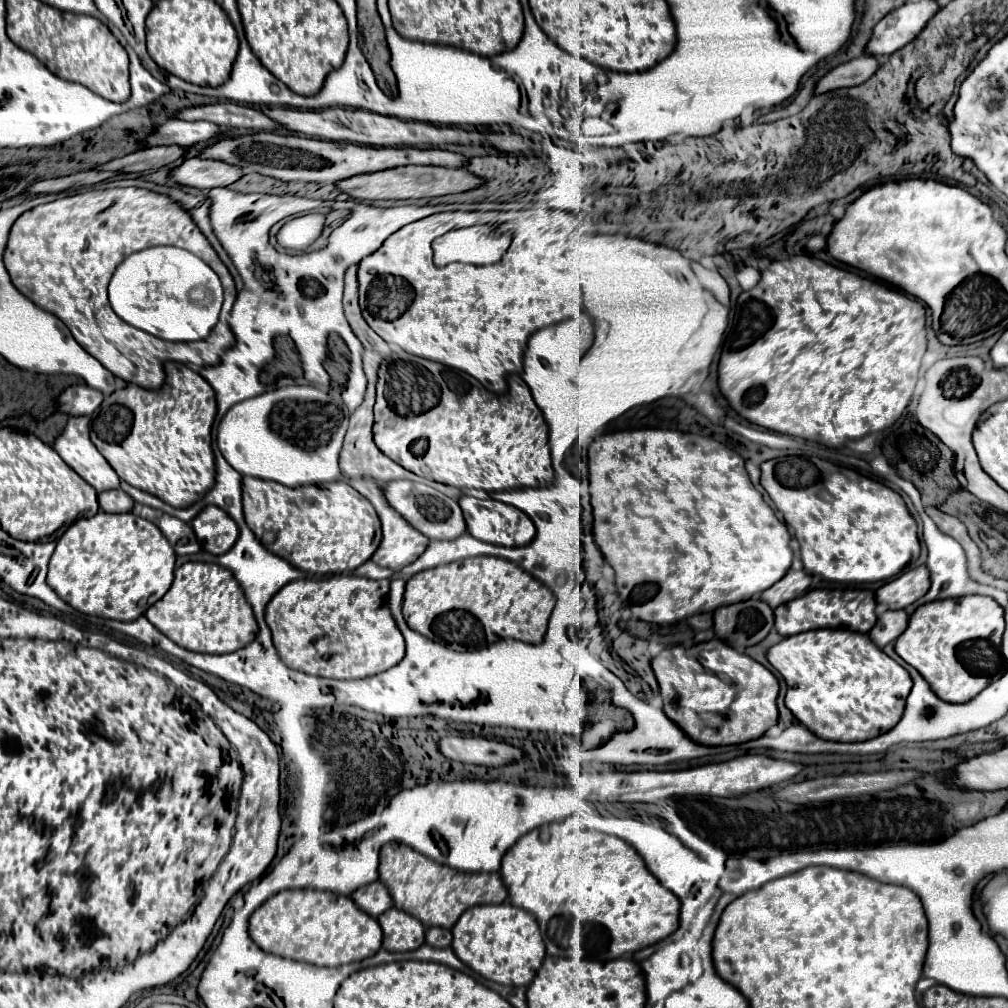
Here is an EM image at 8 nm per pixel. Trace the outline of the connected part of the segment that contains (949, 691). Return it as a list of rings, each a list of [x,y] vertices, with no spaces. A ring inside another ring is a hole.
[[[983,595],[933,601],[915,609],[907,629],[895,641],[895,653],[915,667],[931,691],[947,703],[967,703],[1005,673],[1001,635],[1005,629],[1003,609]]]

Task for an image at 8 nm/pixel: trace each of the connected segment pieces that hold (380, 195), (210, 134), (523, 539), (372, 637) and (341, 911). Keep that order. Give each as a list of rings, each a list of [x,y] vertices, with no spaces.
[[[395,167],[395,169],[385,169],[379,173],[367,173],[359,177],[351,177],[345,181],[339,181],[337,187],[351,195],[353,199],[425,199],[425,197],[439,197],[439,195],[453,195],[453,193],[465,193],[471,189],[477,189],[483,185],[481,177],[475,177],[467,169],[447,169],[447,167]]]
[[[167,121],[159,125],[159,129],[147,137],[147,147],[153,145],[195,145],[201,141],[209,141],[215,137],[225,137],[223,127],[215,127],[207,121]]]
[[[461,497],[459,505],[465,515],[467,531],[479,541],[503,545],[503,547],[523,547],[535,535],[535,527],[531,523],[531,519],[523,511],[519,511],[517,507],[499,503],[495,499],[475,499],[475,497]]]
[[[331,575],[325,579],[301,579],[301,581],[287,583],[283,589],[279,589],[279,593],[273,595],[273,599],[267,603],[267,609],[265,609],[265,621],[273,633],[273,643],[275,643],[279,657],[291,669],[297,669],[297,671],[303,671],[309,675],[317,675],[317,677],[329,677],[329,679],[365,679],[369,675],[377,675],[377,673],[391,669],[405,657],[405,639],[387,607],[387,593],[389,593],[389,579],[371,581],[371,579],[357,577],[357,575]]]
[[[279,891],[269,897],[249,919],[251,939],[267,953],[305,961],[321,967],[337,967],[361,961],[381,949],[383,933],[377,919],[363,913],[351,897],[329,891]]]

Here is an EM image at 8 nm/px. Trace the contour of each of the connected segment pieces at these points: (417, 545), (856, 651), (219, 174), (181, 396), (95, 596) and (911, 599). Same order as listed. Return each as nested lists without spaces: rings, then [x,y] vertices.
[[[355,477],[355,481],[347,481],[347,483],[349,483],[355,491],[359,491],[363,497],[367,497],[367,501],[371,501],[371,505],[375,507],[375,511],[377,511],[377,515],[379,515],[379,521],[381,521],[383,539],[381,539],[381,545],[377,547],[377,553],[371,557],[371,561],[375,561],[375,563],[381,565],[381,567],[389,567],[389,569],[393,569],[393,571],[399,571],[399,569],[403,569],[405,565],[413,563],[413,561],[427,549],[429,539],[427,539],[423,533],[415,531],[415,529],[387,503],[387,499],[385,499],[385,495],[383,495],[383,485],[381,485],[381,481],[375,481],[375,479],[371,479],[371,477],[363,477],[363,479],[357,479],[357,477]]]
[[[817,629],[785,637],[769,649],[767,659],[789,685],[785,697],[789,711],[827,741],[865,741],[893,729],[913,687],[911,675],[899,663],[855,631]]]
[[[187,159],[173,173],[173,179],[177,183],[199,187],[199,189],[229,187],[231,183],[239,181],[239,177],[243,177],[243,171],[235,169],[235,165],[227,165],[211,159]]]
[[[165,363],[165,383],[159,389],[127,385],[119,401],[135,413],[131,437],[123,445],[93,441],[113,471],[129,485],[147,491],[173,507],[189,507],[201,501],[215,481],[211,449],[211,425],[217,413],[211,385],[183,363]]]
[[[103,513],[75,521],[57,541],[49,561],[47,583],[73,609],[115,619],[135,621],[157,603],[173,581],[175,553],[155,523],[133,513]]]
[[[925,565],[907,569],[899,577],[891,579],[883,587],[877,589],[877,603],[885,603],[889,609],[905,609],[923,597],[929,589],[929,571]]]

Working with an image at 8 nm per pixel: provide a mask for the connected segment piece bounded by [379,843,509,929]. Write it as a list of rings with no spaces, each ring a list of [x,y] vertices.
[[[387,843],[381,849],[379,879],[387,885],[395,907],[411,913],[425,927],[445,927],[451,929],[455,921],[473,905],[483,903],[503,903],[509,893],[501,881],[499,873],[463,873],[447,865],[439,865],[433,859],[421,855],[403,843]]]

